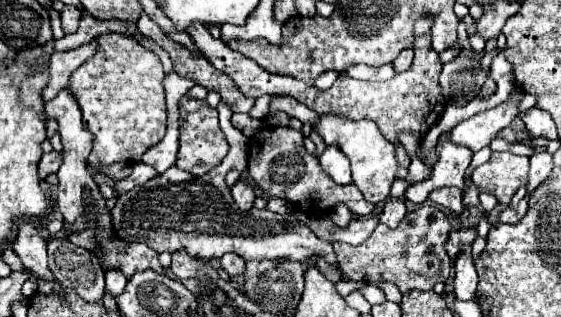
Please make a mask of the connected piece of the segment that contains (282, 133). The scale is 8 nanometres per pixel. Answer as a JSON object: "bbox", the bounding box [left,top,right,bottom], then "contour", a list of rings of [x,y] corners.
{"bbox":[248,126,374,216],"contour":[[[276,126],[268,136],[260,134],[250,142],[248,174],[264,194],[298,204],[298,210],[306,216],[322,216],[338,202],[344,202],[350,212],[358,216],[368,216],[374,212],[374,204],[364,200],[358,186],[340,186],[322,170],[318,158],[308,154],[304,148],[304,134],[292,130],[290,126]]]}

